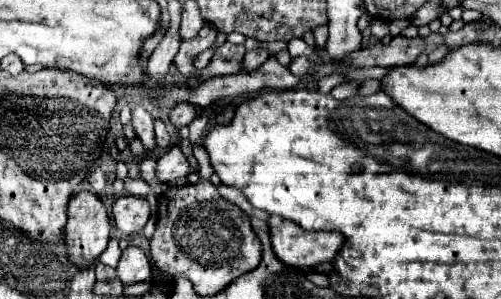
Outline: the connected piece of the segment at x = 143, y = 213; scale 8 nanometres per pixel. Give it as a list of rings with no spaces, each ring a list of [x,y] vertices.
[[[119,197],[113,203],[113,219],[117,229],[123,235],[139,233],[143,231],[147,219],[149,219],[149,205],[145,199],[139,197]]]

